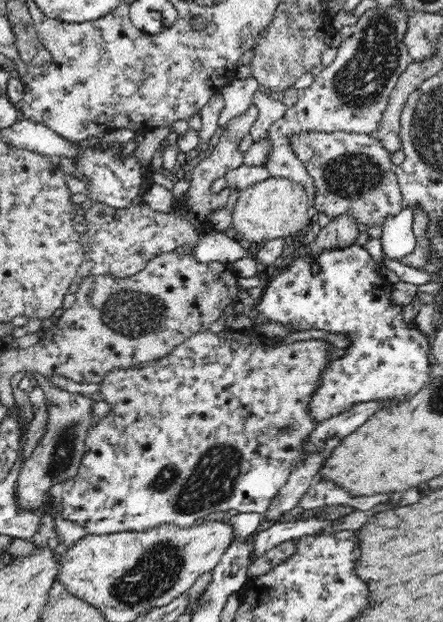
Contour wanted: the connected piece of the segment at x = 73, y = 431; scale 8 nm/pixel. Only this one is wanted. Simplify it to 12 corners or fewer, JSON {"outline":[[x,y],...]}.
{"outline":[[35,370],[49,422],[16,483],[20,510],[39,510],[77,476],[92,414],[89,396]]}

